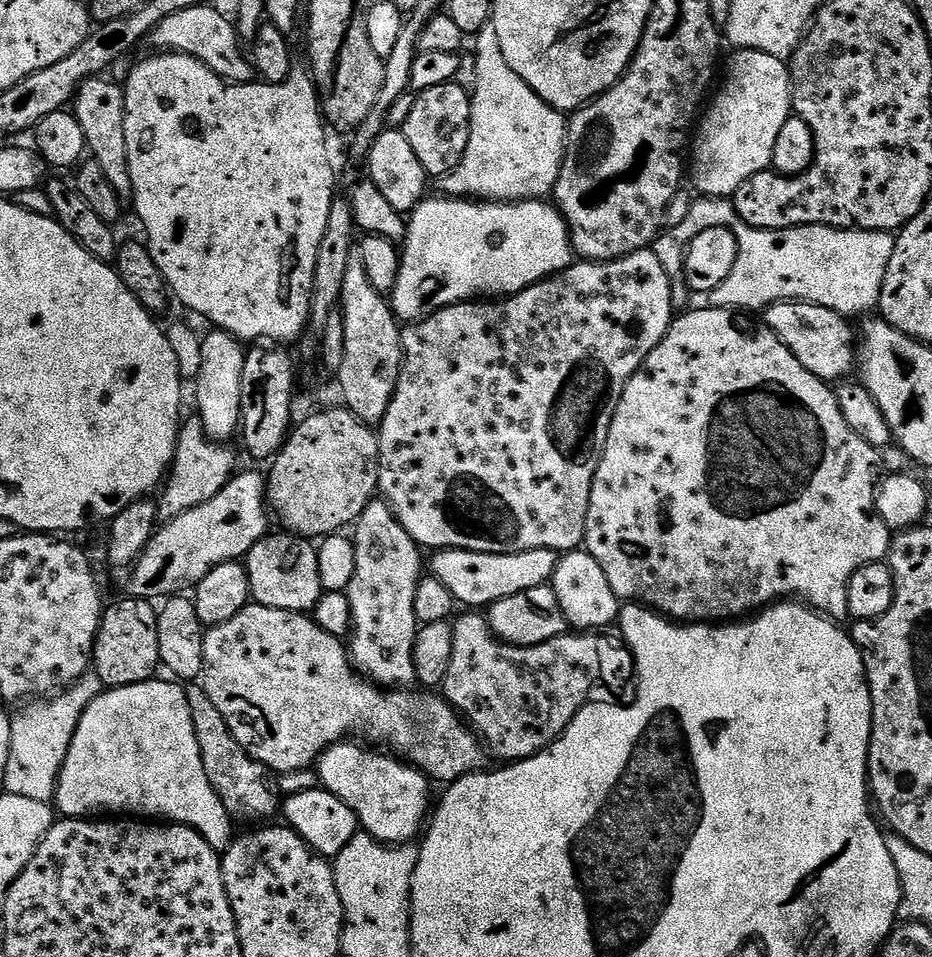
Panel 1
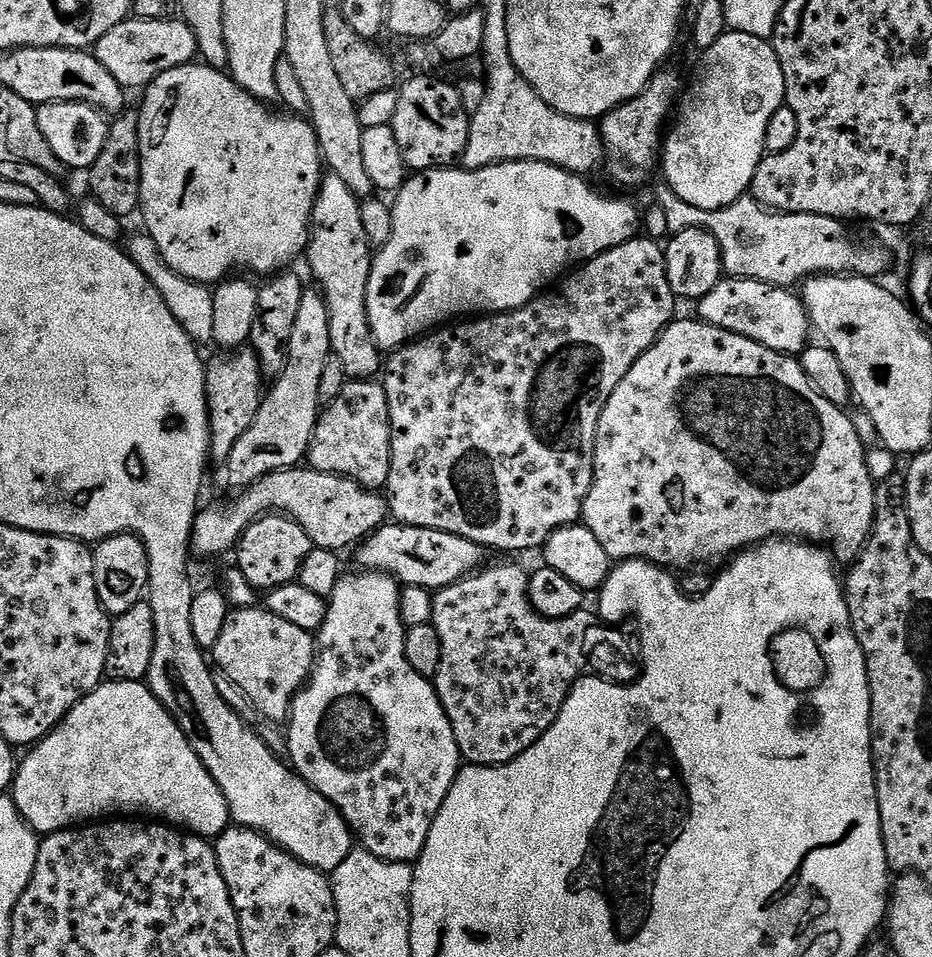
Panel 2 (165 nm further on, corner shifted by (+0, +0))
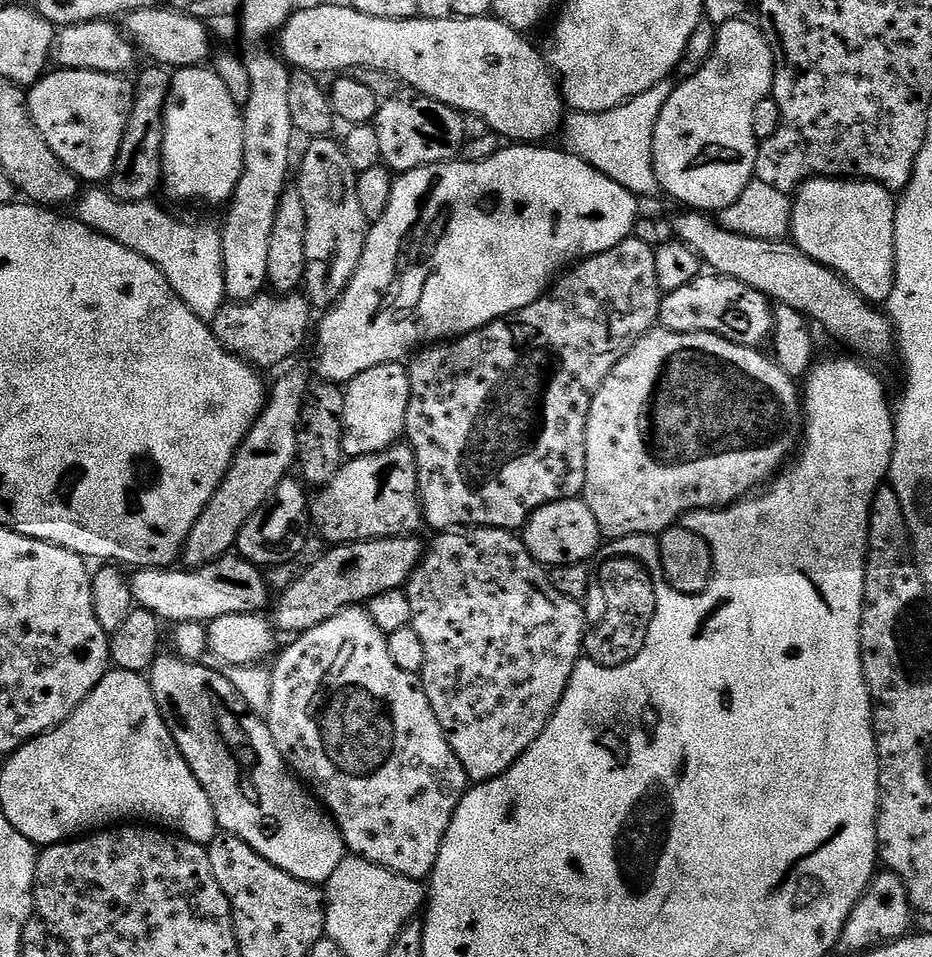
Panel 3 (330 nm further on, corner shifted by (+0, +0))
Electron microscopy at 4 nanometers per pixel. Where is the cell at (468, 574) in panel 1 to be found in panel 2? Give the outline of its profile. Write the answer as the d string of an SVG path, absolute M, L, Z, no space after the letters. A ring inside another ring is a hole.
M395 522L376 529L355 549L361 569L384 572L404 586L422 586L439 590L470 576L485 563L485 549L458 534L446 534L429 528L406 528Z

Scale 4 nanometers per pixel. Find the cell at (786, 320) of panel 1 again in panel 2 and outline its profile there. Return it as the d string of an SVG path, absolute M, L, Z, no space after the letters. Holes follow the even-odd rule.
M722 278L710 294L698 302L699 319L722 330L742 334L762 346L785 356L799 357L810 343L810 321L803 299L784 286L767 284L761 280Z

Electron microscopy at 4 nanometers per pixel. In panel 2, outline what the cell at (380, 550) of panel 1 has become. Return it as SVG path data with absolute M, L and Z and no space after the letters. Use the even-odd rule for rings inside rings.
M357 571L357 576L341 575L338 586L334 586L331 597L328 600L328 613L326 622L320 627L318 633L318 655L312 665L312 675L308 677L308 683L296 693L292 700L292 710L288 713L286 721L286 748L288 744L288 756L291 767L297 776L302 777L309 786L318 790L335 808L342 814L342 818L352 829L355 839L362 843L363 851L374 854L383 860L389 860L395 864L412 864L420 859L422 850L426 846L426 838L430 834L430 826L442 806L446 802L446 794L450 786L454 786L456 775L462 767L462 757L458 750L458 738L454 738L454 730L450 726L450 718L442 710L442 702L436 693L436 685L431 679L418 674L406 662L406 646L404 645L404 633L406 631L398 602L400 601L401 585L392 576L384 572Z

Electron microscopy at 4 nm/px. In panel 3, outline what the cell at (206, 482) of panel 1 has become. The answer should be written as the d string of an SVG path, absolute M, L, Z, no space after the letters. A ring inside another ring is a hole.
M299 291L287 294L261 294L252 300L226 302L210 321L212 332L222 346L257 370L276 368L296 356L308 340L314 308L307 295Z

